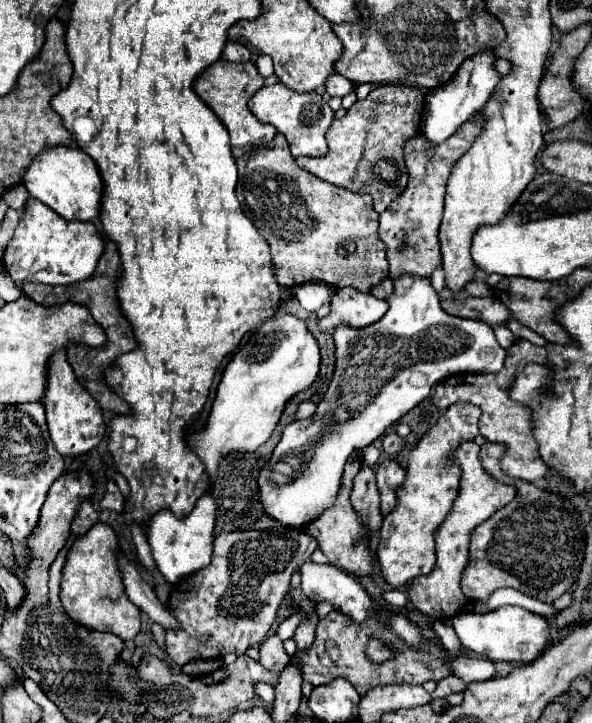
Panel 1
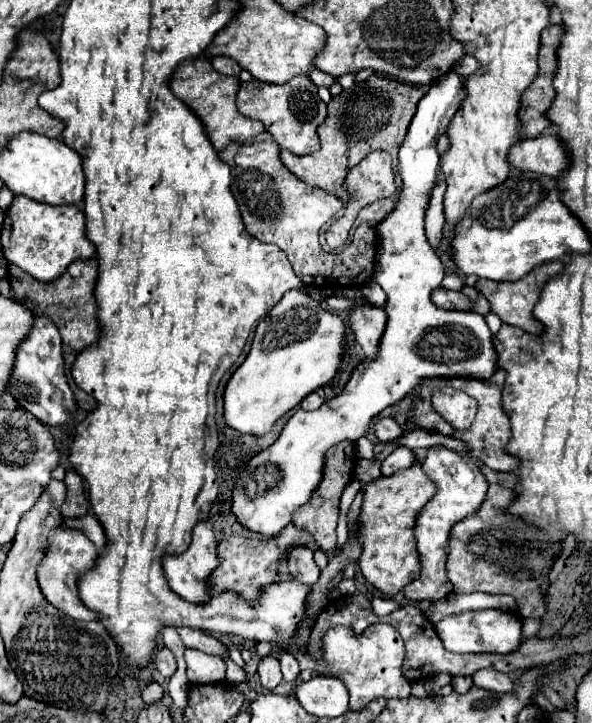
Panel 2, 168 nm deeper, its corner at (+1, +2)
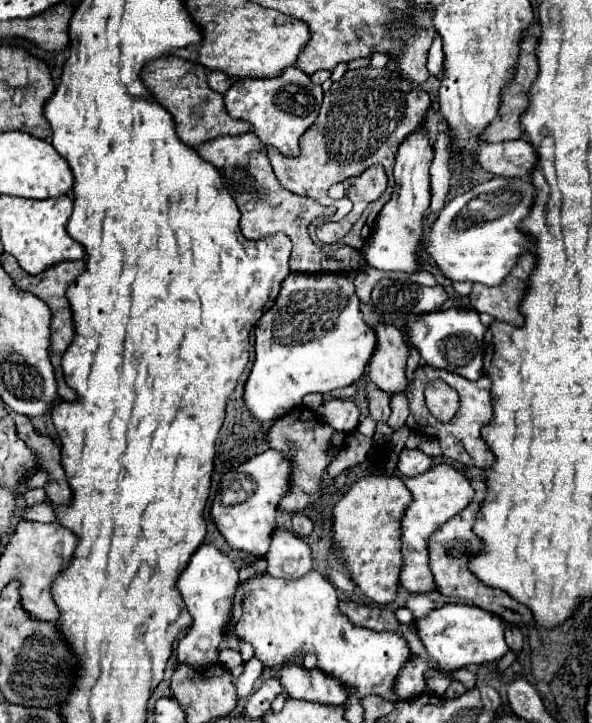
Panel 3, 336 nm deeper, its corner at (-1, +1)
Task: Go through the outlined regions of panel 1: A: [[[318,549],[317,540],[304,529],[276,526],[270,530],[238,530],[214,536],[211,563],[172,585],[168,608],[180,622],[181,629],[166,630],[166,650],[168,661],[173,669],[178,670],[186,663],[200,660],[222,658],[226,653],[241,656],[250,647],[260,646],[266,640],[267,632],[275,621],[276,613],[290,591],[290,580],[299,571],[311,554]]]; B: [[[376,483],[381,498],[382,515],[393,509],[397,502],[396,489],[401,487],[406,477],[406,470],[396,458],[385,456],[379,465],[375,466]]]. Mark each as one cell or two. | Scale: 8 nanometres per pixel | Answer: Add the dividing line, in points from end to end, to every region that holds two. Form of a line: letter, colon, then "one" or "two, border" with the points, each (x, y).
A: one
B: one

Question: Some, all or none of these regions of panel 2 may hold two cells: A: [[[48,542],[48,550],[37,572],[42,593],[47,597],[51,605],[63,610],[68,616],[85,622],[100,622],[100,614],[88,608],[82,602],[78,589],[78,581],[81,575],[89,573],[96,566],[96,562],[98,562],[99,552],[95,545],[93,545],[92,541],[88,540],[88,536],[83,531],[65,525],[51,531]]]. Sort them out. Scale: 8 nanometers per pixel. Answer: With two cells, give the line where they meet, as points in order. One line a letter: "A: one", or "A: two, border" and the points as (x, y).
A: one

